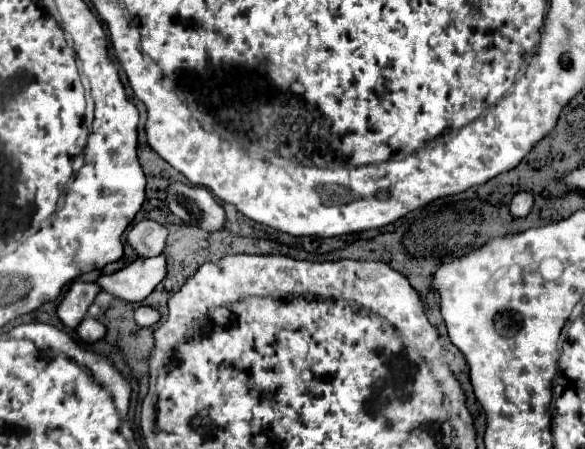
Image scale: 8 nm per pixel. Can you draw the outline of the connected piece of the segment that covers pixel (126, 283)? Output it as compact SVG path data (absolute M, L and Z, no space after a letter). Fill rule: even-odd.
M164 254L154 258L138 258L110 276L100 276L98 284L102 286L102 290L114 294L116 298L142 302L162 282L162 278L166 278Z

